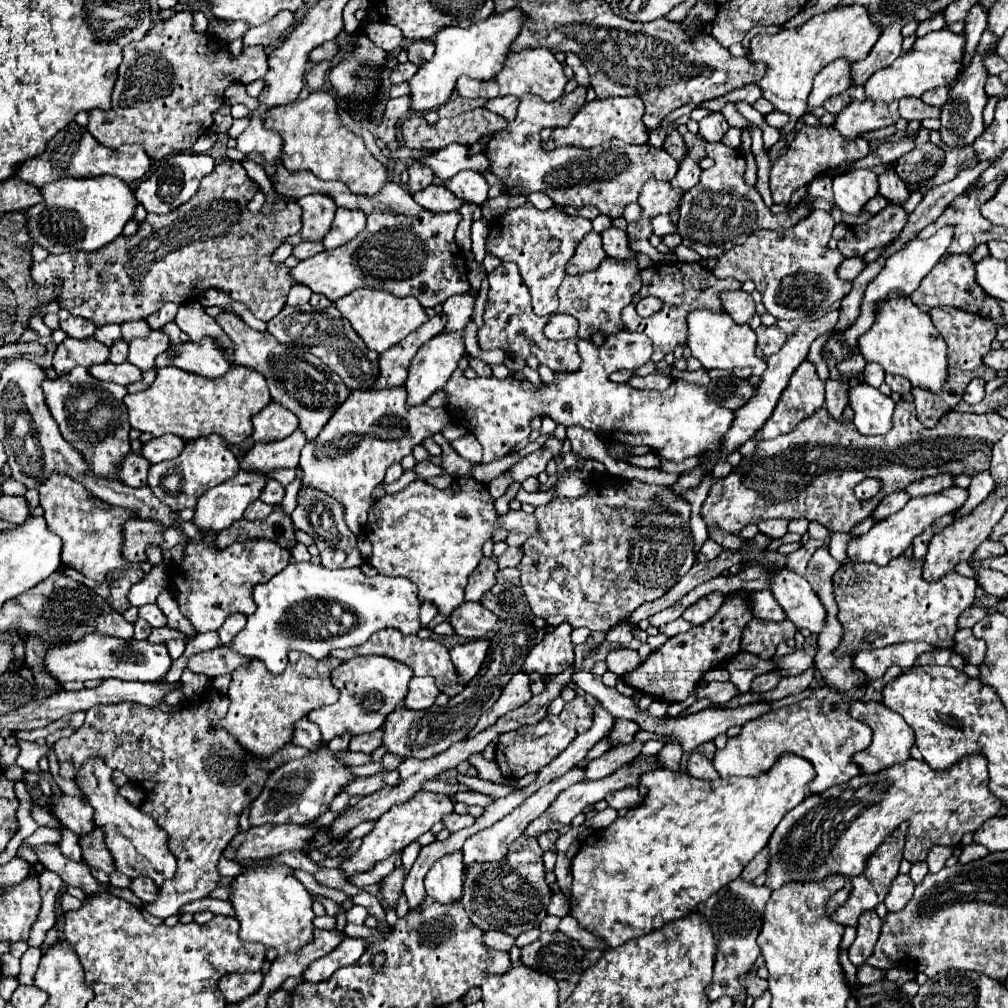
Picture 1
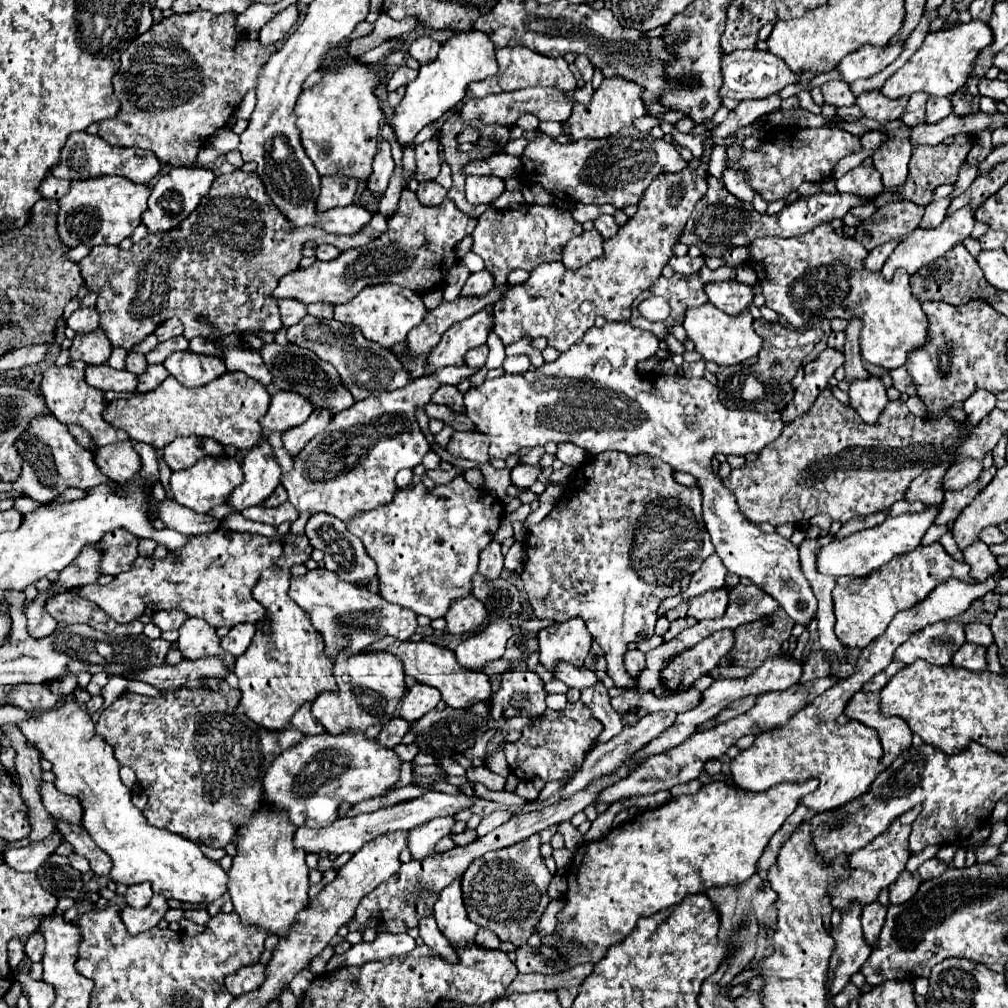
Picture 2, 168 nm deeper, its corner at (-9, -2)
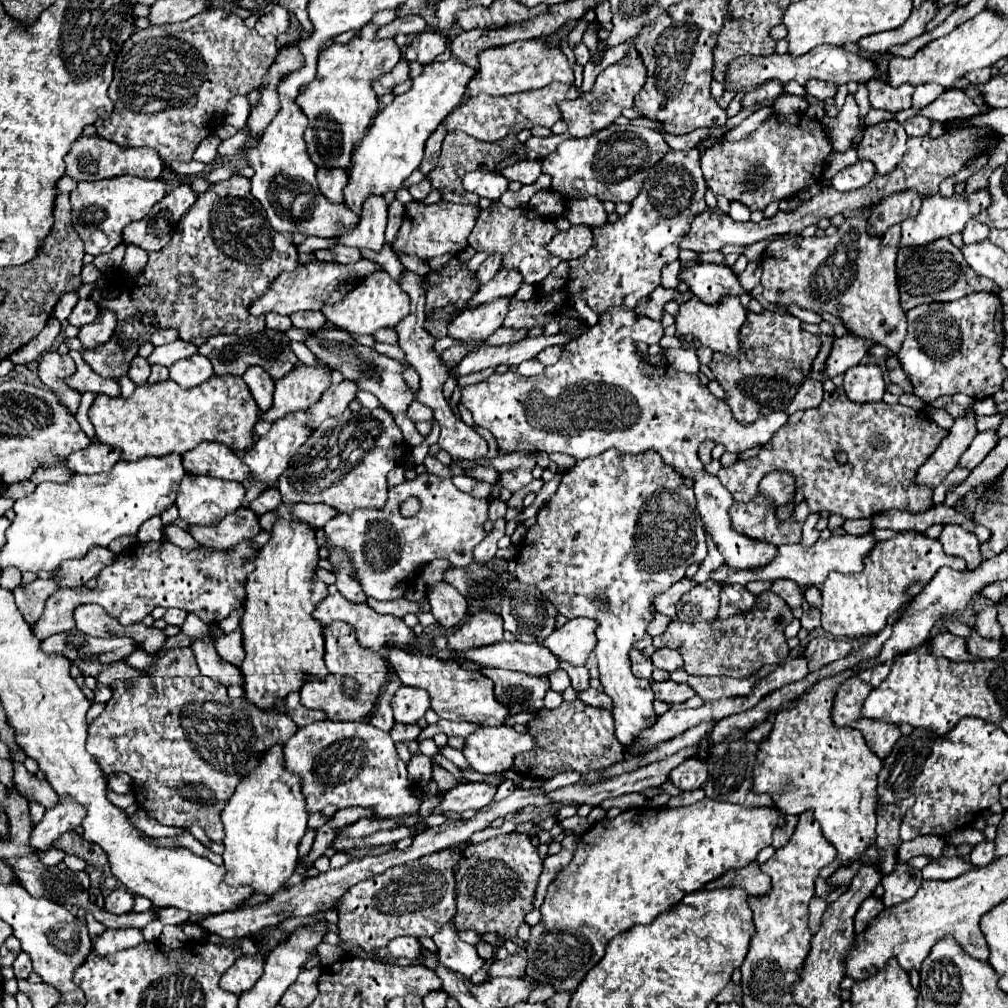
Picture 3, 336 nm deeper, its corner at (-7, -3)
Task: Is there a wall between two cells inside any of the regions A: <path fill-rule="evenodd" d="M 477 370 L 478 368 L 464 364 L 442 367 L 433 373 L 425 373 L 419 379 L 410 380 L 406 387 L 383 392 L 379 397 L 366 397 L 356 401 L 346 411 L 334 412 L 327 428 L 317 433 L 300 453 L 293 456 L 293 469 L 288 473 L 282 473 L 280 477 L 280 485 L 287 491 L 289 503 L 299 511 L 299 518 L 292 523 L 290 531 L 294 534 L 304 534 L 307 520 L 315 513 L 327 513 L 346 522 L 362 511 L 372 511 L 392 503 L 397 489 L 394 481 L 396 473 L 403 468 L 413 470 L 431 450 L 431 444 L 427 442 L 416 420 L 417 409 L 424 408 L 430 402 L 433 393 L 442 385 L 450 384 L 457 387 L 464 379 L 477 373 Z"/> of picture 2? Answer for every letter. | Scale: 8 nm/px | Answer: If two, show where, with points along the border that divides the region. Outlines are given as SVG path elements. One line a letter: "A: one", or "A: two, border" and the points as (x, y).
A: one

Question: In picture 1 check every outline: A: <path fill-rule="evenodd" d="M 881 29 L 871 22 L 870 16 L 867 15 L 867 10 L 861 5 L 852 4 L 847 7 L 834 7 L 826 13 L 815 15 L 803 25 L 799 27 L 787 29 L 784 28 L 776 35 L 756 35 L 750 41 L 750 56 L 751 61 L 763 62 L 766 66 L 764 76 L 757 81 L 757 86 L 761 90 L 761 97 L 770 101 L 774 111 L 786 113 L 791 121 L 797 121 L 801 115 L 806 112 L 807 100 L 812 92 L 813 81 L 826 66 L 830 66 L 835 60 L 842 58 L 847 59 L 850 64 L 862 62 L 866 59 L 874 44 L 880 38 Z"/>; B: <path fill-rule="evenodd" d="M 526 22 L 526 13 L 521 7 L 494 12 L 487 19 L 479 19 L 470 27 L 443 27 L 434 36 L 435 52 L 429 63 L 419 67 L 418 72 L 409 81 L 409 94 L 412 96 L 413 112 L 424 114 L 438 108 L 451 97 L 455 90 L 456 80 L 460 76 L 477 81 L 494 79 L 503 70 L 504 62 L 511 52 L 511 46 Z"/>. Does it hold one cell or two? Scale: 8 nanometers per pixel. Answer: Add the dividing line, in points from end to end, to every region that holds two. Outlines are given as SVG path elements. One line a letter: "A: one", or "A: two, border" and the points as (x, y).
A: one
B: one

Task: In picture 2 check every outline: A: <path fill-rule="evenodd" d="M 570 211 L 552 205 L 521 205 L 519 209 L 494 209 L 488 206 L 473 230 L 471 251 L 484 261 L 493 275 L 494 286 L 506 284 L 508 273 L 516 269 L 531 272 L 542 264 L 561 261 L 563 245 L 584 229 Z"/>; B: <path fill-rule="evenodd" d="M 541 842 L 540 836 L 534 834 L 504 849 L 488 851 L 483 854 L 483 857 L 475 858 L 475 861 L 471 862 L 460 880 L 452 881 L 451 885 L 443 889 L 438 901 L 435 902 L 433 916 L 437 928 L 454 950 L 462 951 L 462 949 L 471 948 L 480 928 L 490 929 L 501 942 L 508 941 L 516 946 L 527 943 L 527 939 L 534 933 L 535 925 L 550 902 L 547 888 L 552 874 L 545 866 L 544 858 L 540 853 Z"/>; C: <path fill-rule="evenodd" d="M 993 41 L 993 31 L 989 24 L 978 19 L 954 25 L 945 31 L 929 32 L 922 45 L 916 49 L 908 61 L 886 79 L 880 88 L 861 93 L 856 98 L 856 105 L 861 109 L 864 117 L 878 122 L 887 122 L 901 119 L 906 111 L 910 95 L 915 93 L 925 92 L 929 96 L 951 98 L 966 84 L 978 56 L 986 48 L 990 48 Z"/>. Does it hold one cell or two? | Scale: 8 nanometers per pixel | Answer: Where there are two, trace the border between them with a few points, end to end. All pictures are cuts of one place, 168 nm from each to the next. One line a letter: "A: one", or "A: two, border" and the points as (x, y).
A: one
B: two, border (460, 880), (459, 887), (466, 916), (480, 927)
C: two, border (880, 88), (885, 95), (891, 98), (904, 95), (909, 96)

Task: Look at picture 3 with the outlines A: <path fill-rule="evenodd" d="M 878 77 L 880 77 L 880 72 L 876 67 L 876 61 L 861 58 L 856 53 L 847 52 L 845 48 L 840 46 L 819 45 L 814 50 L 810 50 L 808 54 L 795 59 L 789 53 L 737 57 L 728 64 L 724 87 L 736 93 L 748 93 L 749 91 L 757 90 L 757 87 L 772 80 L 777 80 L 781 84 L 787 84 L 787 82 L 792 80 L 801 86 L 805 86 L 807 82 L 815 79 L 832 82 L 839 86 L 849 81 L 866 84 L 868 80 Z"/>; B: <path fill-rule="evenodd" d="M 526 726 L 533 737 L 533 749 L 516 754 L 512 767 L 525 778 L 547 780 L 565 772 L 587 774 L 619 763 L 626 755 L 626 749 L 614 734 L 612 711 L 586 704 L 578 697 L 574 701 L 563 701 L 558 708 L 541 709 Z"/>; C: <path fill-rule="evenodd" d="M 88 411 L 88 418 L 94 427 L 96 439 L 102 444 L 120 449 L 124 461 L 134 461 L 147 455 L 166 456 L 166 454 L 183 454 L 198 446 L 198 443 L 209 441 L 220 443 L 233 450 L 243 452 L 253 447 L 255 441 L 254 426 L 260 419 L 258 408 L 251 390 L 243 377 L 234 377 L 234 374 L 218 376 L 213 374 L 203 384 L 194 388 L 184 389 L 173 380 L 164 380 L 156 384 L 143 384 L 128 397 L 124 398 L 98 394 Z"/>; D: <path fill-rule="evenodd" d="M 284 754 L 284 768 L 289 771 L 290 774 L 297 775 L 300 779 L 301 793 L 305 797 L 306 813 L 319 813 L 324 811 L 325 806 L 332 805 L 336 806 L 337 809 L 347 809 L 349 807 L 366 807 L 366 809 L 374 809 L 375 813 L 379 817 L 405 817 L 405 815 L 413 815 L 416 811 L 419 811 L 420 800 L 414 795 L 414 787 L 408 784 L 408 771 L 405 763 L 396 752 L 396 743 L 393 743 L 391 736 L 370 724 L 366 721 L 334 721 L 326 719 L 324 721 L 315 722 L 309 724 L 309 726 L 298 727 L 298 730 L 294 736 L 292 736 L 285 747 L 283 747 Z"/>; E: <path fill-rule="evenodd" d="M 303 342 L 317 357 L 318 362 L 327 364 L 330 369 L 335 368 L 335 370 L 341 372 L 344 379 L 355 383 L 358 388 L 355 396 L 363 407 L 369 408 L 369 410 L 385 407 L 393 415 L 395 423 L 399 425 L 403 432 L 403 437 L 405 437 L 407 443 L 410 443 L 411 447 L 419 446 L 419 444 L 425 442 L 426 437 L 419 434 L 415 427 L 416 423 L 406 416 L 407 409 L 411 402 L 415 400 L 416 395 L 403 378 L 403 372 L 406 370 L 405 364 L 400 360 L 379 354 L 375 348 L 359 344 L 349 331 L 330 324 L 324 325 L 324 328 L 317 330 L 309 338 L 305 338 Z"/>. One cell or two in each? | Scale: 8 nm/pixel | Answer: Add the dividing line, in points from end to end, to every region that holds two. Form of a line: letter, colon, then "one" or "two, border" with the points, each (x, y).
A: one
B: one
C: one
D: one
E: two, border (358, 390), (370, 391), (383, 406)

